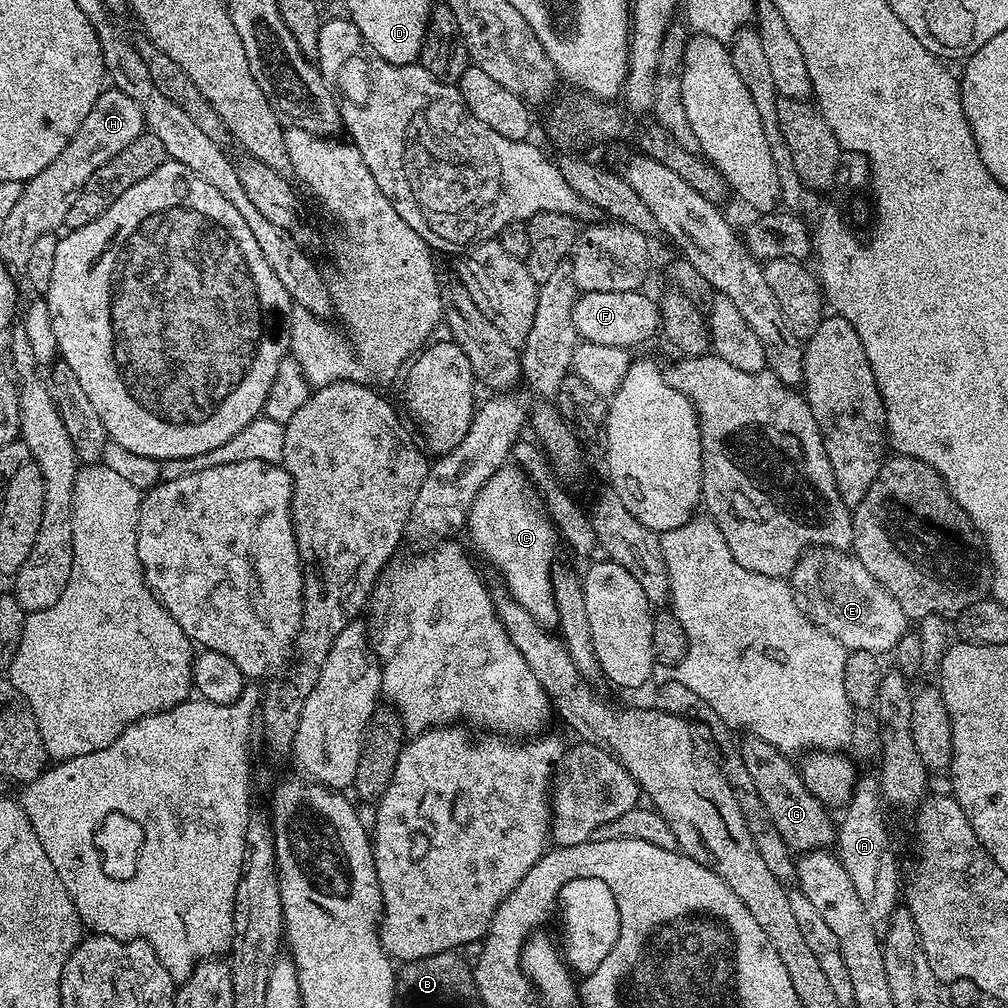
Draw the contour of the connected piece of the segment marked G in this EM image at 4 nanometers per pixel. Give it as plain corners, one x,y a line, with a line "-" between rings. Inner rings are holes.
745,735
740,744
740,760
744,763
744,772
749,776
750,788
762,798
770,822
782,834
782,842
791,848
793,853
819,852
828,850
837,843
837,821
832,821
829,809
806,786
803,775
791,764
785,753
778,751
770,742
757,736

